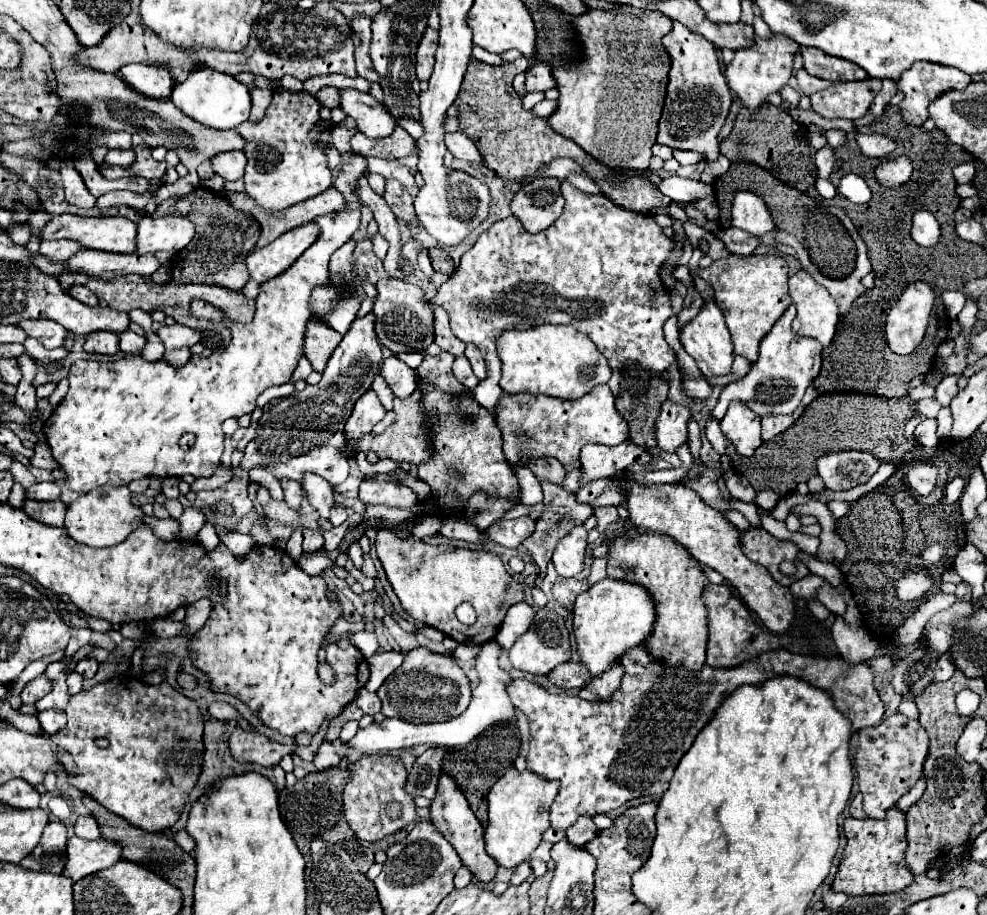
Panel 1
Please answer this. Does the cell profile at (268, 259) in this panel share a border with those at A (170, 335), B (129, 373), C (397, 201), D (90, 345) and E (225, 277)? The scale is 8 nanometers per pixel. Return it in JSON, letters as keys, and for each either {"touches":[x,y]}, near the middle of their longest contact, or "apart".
{"A":"apart","B":{"touches":[299,257]},"C":"apart","D":"apart","E":{"touches":[246,264]}}

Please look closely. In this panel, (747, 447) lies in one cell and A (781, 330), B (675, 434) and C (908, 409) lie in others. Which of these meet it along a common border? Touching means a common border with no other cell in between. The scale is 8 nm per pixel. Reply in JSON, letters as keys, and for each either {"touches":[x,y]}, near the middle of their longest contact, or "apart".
{"A":{"touches":[745,404]},"B":"apart","C":{"touches":[741,453]}}

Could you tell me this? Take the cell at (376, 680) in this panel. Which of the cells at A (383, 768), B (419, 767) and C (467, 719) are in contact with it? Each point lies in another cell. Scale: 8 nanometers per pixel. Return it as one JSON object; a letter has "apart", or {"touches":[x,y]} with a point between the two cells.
{"A":"apart","B":"apart","C":"apart"}

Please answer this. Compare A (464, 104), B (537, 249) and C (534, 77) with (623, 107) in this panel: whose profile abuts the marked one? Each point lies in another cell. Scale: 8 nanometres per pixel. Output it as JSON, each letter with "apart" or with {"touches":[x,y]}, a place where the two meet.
{"A":{"touches":[581,147]},"B":"apart","C":{"touches":[554,77]}}

